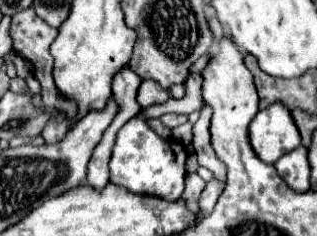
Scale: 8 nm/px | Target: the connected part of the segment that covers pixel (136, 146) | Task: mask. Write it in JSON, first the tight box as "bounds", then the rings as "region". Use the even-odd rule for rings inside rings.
{"bounds":[109,119,187,201],"region":[[[131,119],[117,133],[113,155],[109,161],[109,171],[111,171],[109,181],[113,185],[125,187],[135,195],[179,201],[185,181],[185,161],[187,161],[187,151],[179,141],[175,139],[165,141],[147,127],[145,119]]]}

